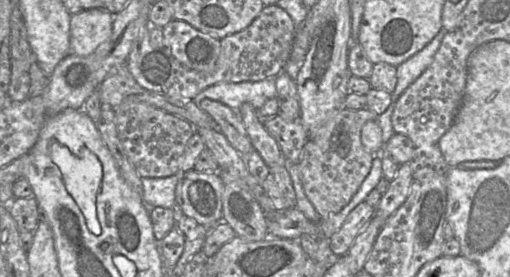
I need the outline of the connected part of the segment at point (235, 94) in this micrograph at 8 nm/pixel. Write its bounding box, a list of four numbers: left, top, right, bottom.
[193,78,277,110]

